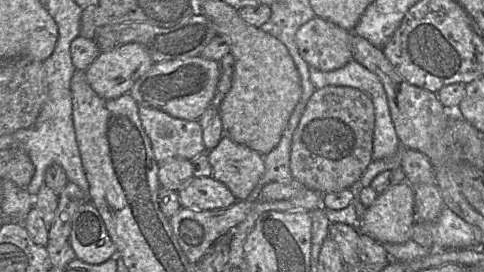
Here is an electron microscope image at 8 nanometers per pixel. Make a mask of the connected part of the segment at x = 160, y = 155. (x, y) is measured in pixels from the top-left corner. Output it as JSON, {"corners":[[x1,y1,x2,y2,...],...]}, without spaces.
{"corners":[[139,106,139,118,158,164,175,157,192,160,207,151,198,120,176,118,146,106]]}

